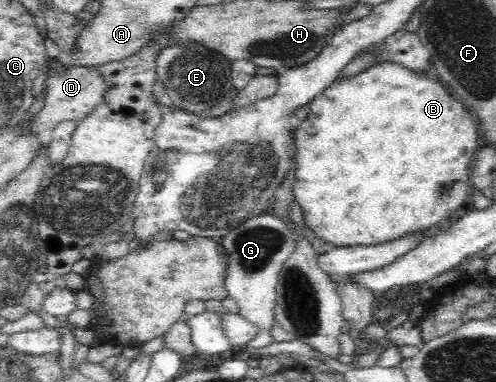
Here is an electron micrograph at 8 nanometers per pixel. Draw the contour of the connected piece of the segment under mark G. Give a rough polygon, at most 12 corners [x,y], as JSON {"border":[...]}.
{"border":[[267,211],[217,240],[223,289],[274,342],[278,276],[294,234]]}

